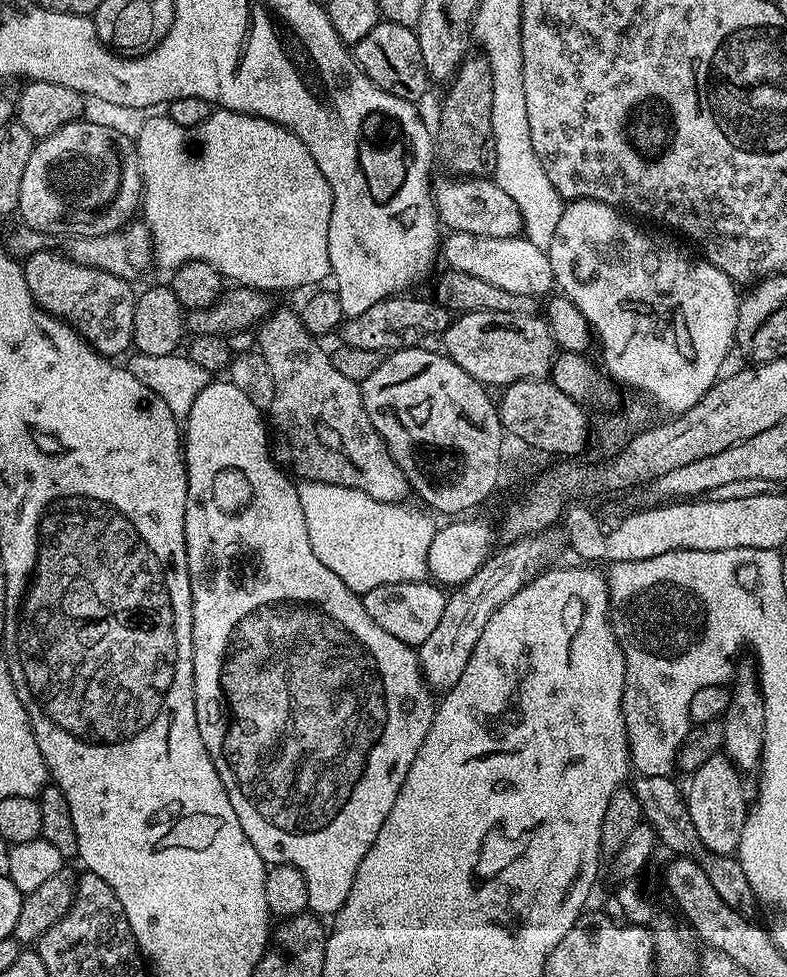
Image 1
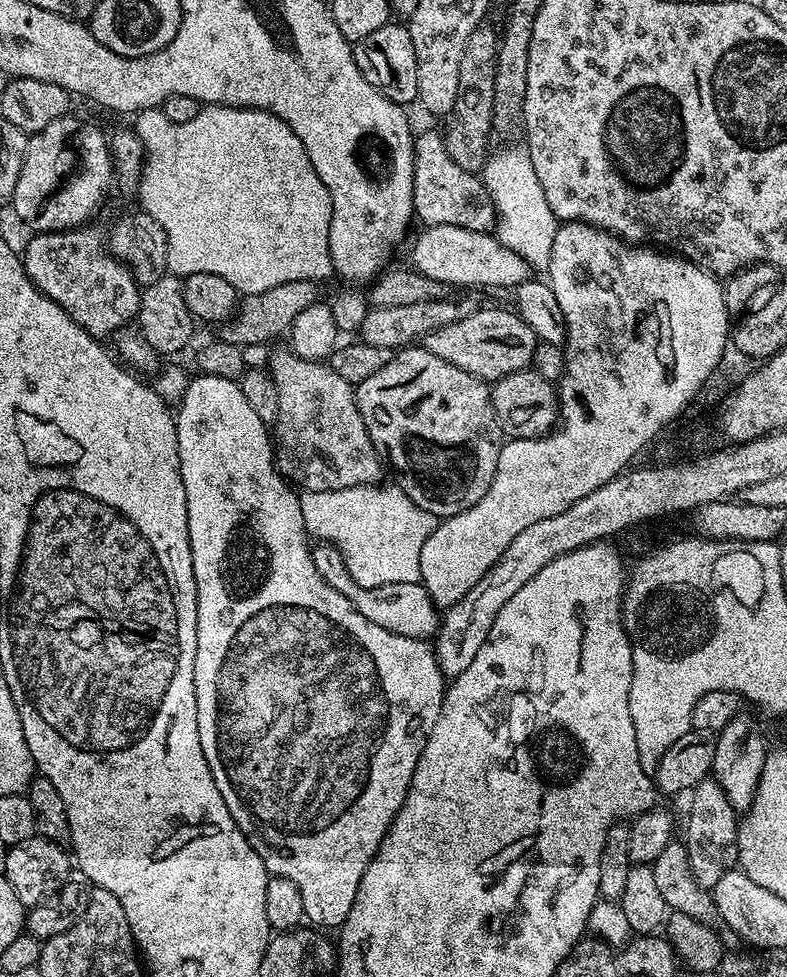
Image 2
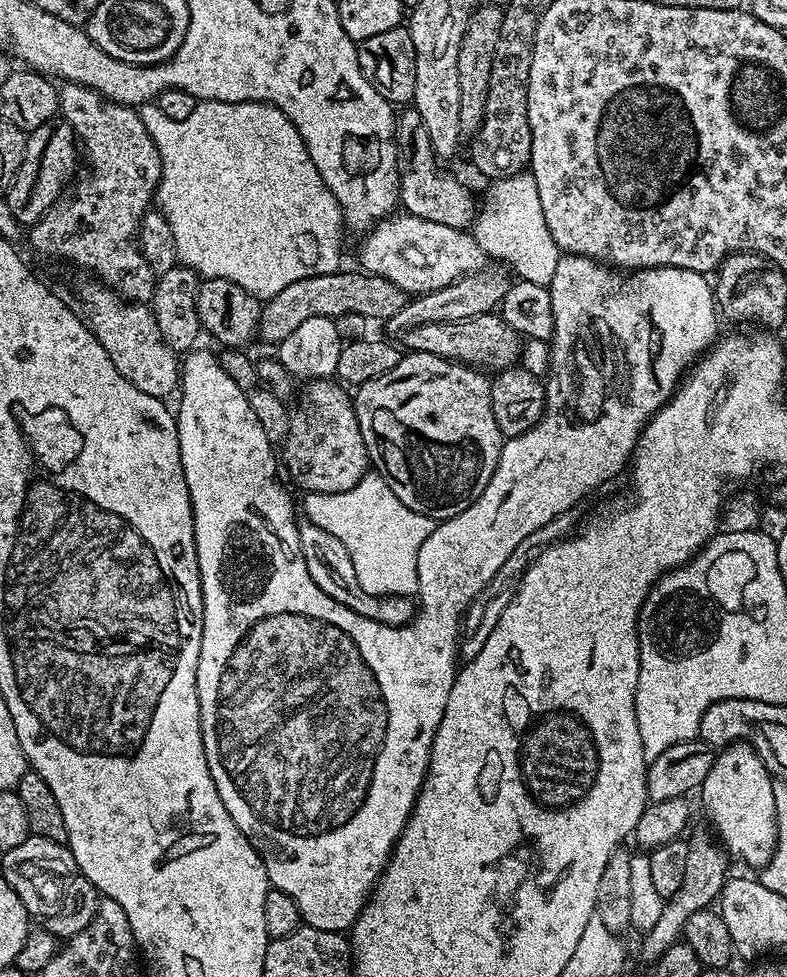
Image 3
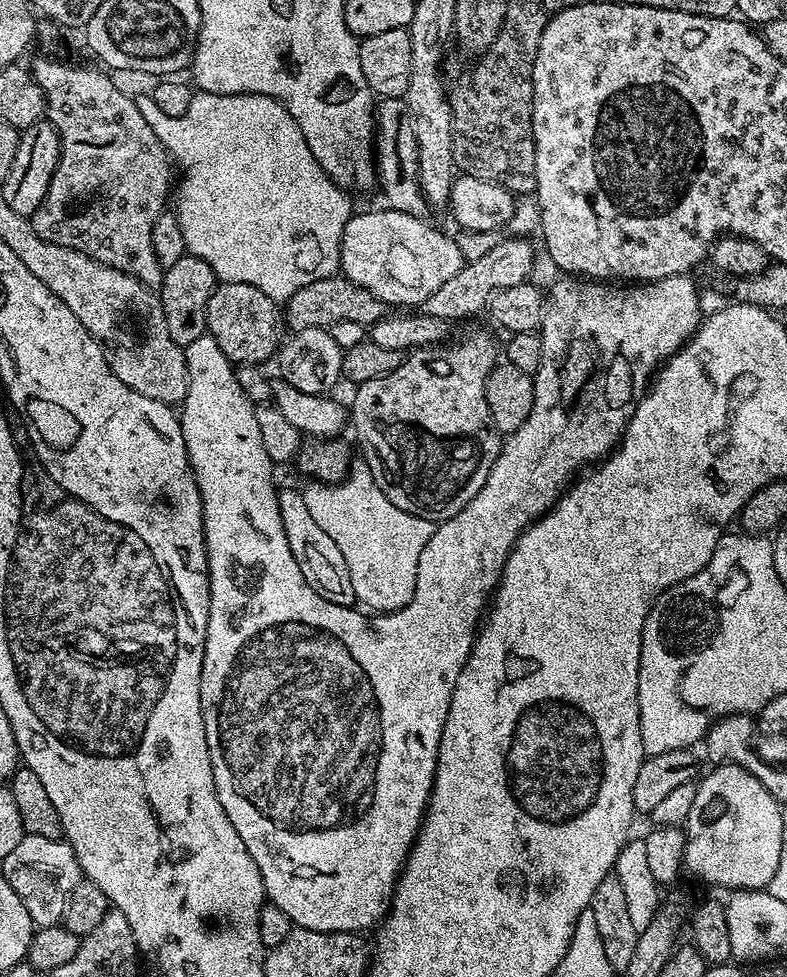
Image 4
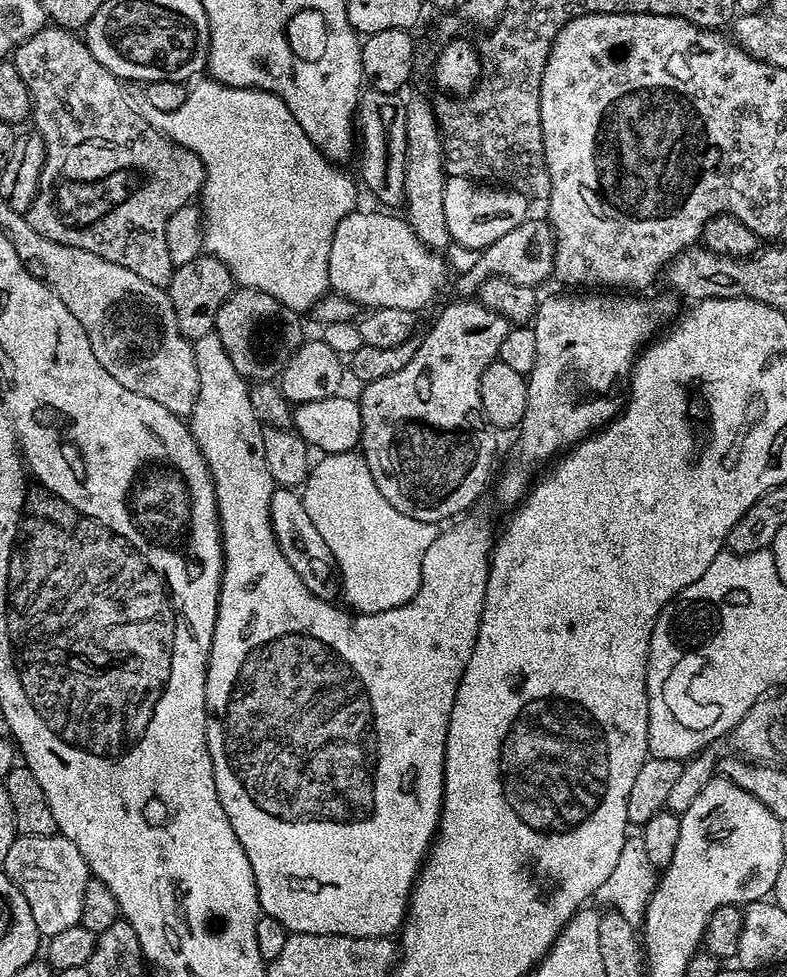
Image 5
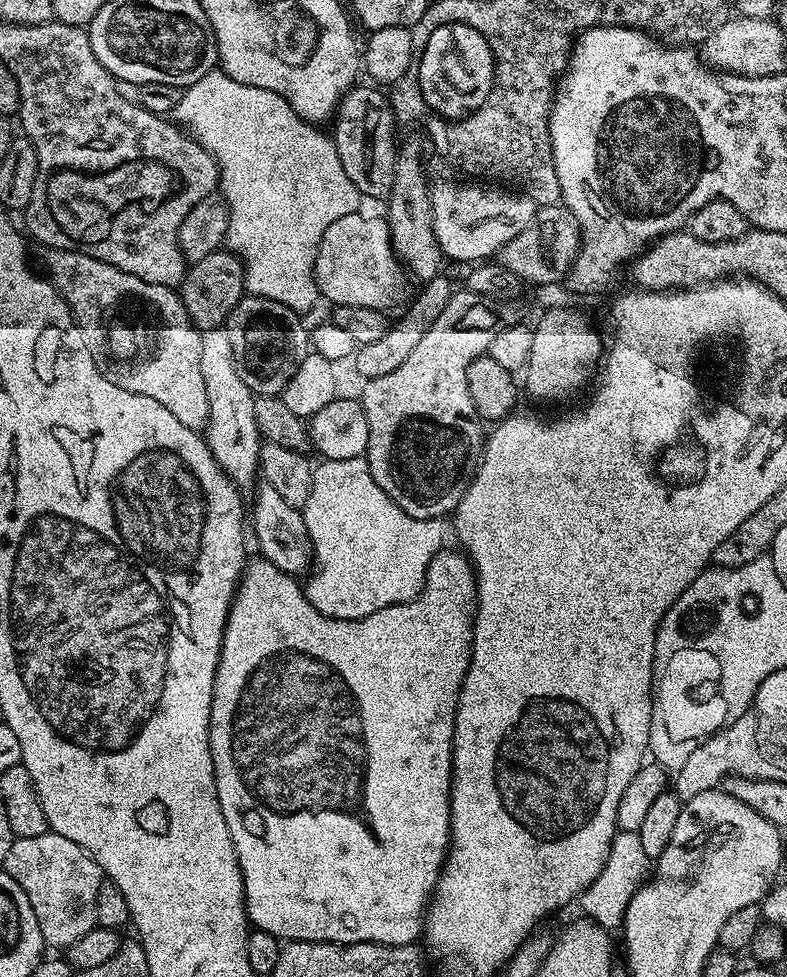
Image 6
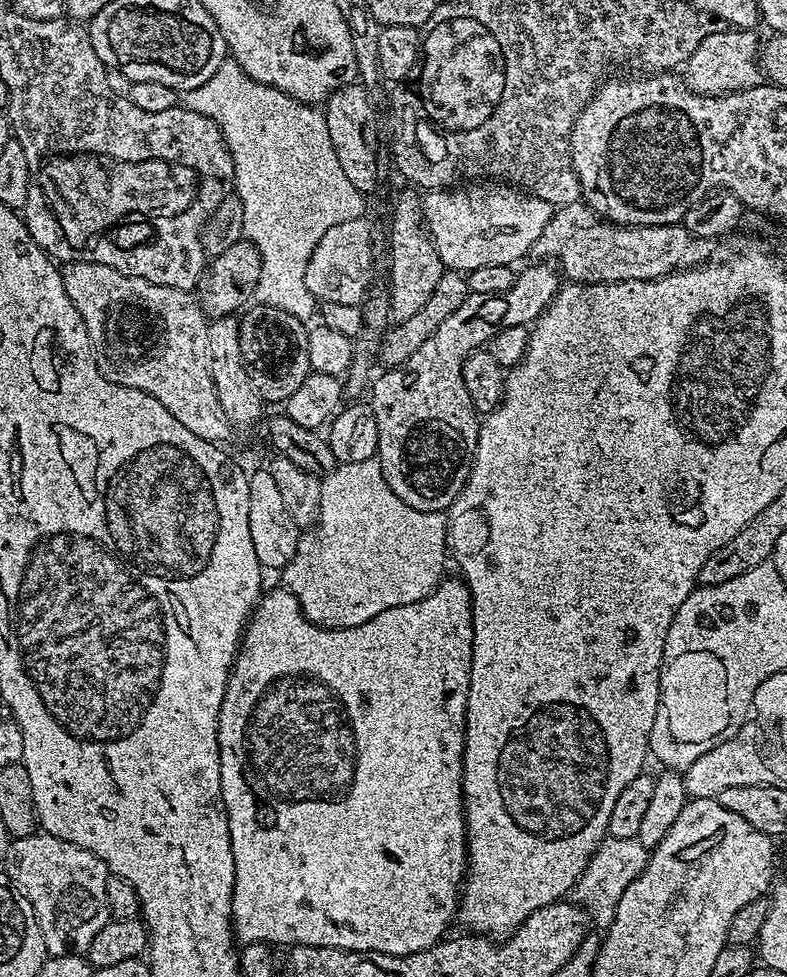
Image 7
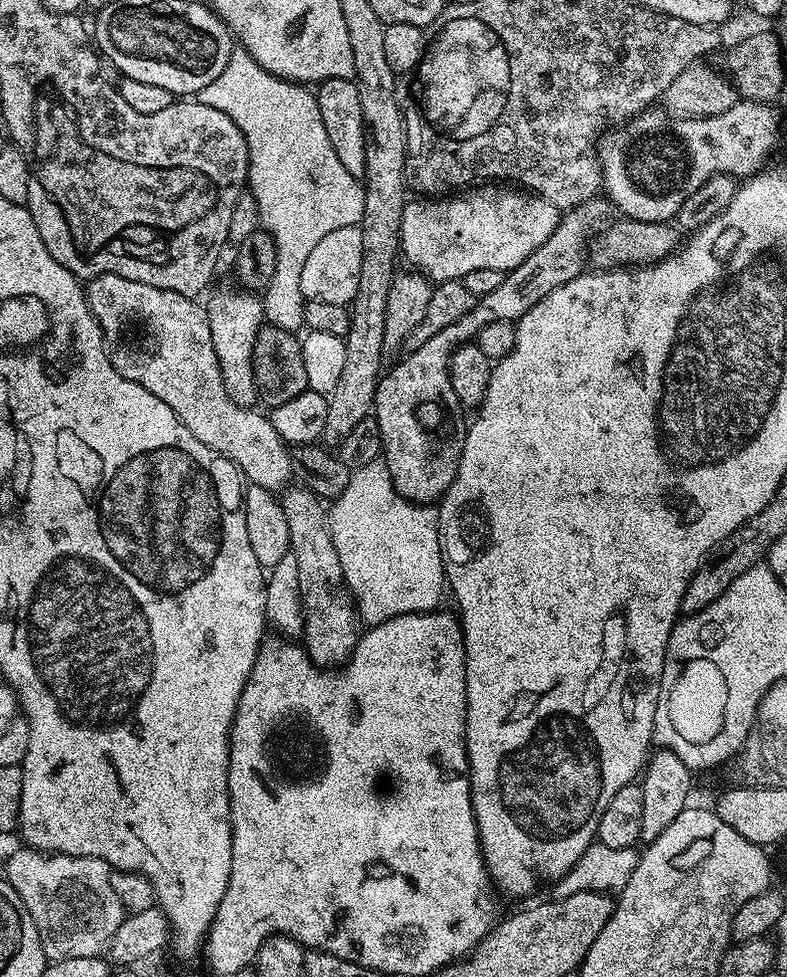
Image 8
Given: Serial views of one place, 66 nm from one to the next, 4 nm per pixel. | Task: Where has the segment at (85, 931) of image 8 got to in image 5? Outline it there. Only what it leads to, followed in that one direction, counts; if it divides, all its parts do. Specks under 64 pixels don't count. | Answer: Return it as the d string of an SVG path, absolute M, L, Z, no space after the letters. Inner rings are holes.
M59 834L17 835L14 846L10 846L6 854L2 870L14 882L14 886L22 890L22 898L26 898L26 903L30 905L30 914L34 914L34 926L38 926L41 937L62 934L62 930L70 930L80 923L90 873L87 862L74 842Z

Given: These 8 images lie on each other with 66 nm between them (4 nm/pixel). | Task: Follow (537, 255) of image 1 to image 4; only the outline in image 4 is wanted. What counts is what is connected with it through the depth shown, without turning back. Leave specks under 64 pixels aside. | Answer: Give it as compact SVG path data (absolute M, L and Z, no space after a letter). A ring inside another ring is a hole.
M387 206L381 212L357 211L346 222L340 247L340 272L350 282L370 290L386 306L422 306L442 282L462 270L465 258L459 243L431 228L427 219Z

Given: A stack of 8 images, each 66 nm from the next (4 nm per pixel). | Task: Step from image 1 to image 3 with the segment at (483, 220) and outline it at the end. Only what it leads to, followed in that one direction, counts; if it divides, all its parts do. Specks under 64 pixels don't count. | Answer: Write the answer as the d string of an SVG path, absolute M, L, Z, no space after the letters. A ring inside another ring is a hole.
M405 107L399 113L395 141L400 165L399 207L407 215L426 218L426 222L471 229L478 215L478 204L476 206L475 198L468 193L468 188L462 181L440 172L441 165L430 146L430 134L426 134L426 126L422 126L422 118L416 113L415 107Z

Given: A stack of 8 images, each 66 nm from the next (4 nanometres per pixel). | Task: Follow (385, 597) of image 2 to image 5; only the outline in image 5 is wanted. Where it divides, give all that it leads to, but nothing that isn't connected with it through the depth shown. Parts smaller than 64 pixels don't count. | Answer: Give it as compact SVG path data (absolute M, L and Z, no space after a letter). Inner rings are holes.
M273 487L270 498L270 522L274 530L274 538L282 550L282 558L294 566L294 574L302 578L302 582L316 596L332 598L338 592L338 580L334 575L334 561L330 546L322 539L322 534L314 526L310 514L306 514L303 495L291 488Z

